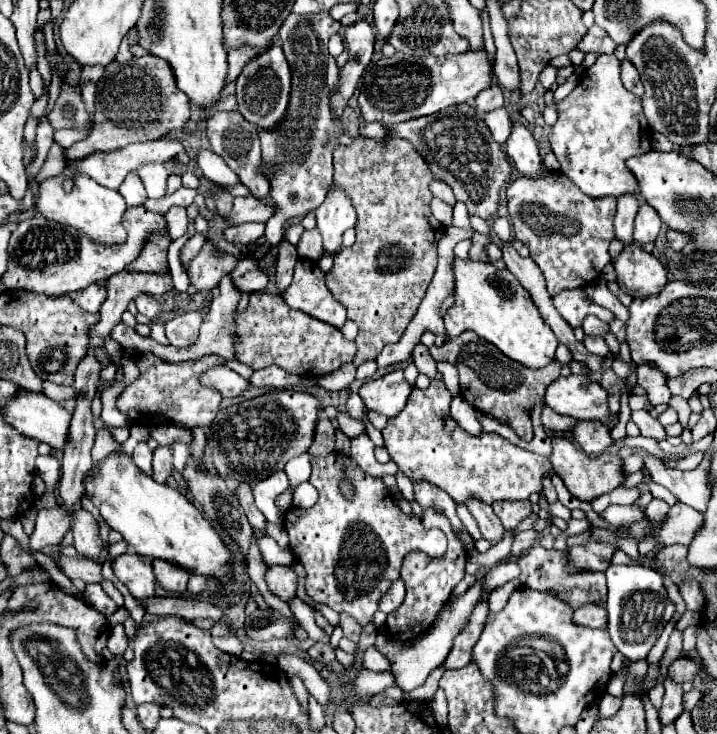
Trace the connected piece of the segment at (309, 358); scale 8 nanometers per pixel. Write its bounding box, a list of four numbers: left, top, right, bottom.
[234,292,356,376]

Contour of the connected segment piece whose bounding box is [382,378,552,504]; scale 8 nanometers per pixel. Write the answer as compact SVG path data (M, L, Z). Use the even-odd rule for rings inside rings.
M434 378L426 390L414 388L408 398L406 408L396 418L388 420L388 426L382 430L382 436L384 436L386 450L390 458L398 464L400 472L404 472L410 480L432 482L434 486L448 492L456 504L466 504L472 498L492 504L504 498L528 498L530 494L540 492L542 476L550 472L552 468L550 460L544 456L532 454L528 450L522 450L498 434L486 434L486 432L480 436L466 434L448 414L448 404L451 400L452 394L446 390L444 382Z

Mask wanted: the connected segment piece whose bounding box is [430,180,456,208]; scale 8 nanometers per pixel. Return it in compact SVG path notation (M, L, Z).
M432 180L432 182L430 182L430 192L432 192L436 198L444 200L448 206L452 206L452 208L454 208L456 198L454 198L452 188L450 188L448 184L444 184L444 182L440 182L440 180Z

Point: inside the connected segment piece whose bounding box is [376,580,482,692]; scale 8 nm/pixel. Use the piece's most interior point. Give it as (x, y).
(412, 661)

